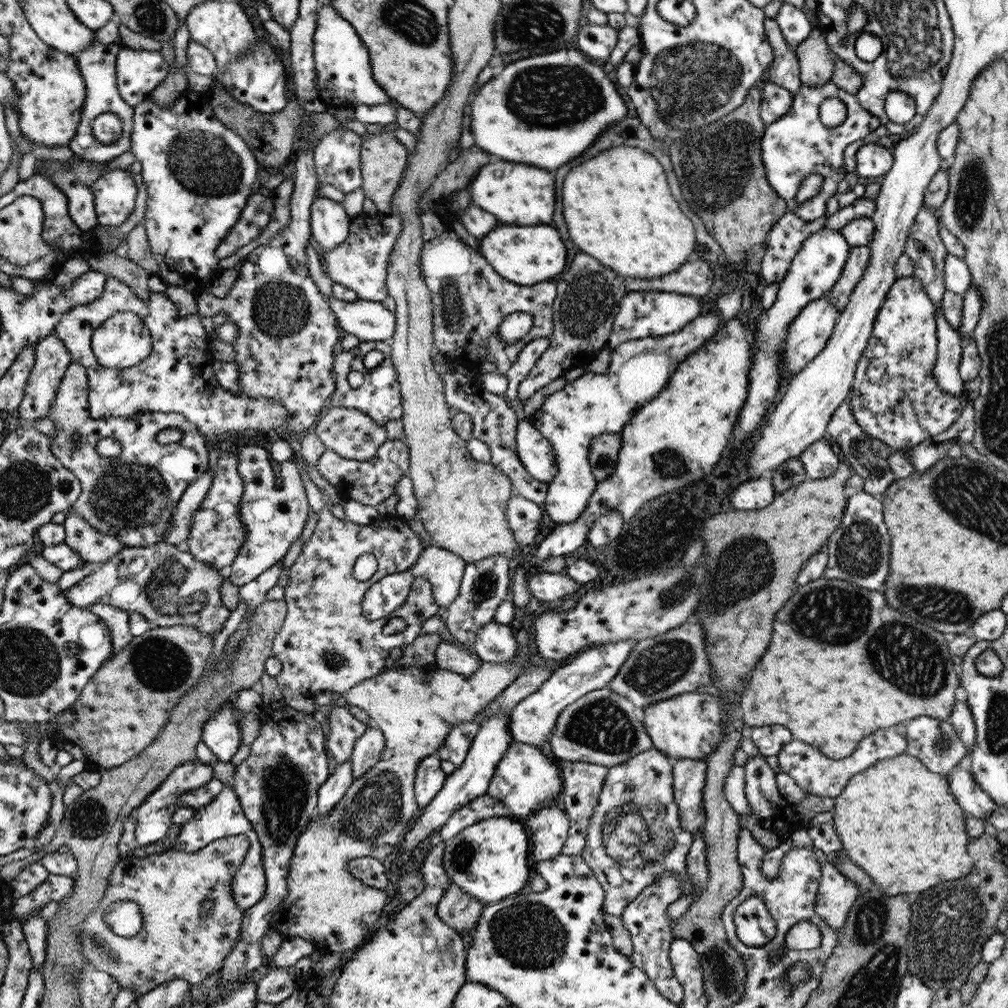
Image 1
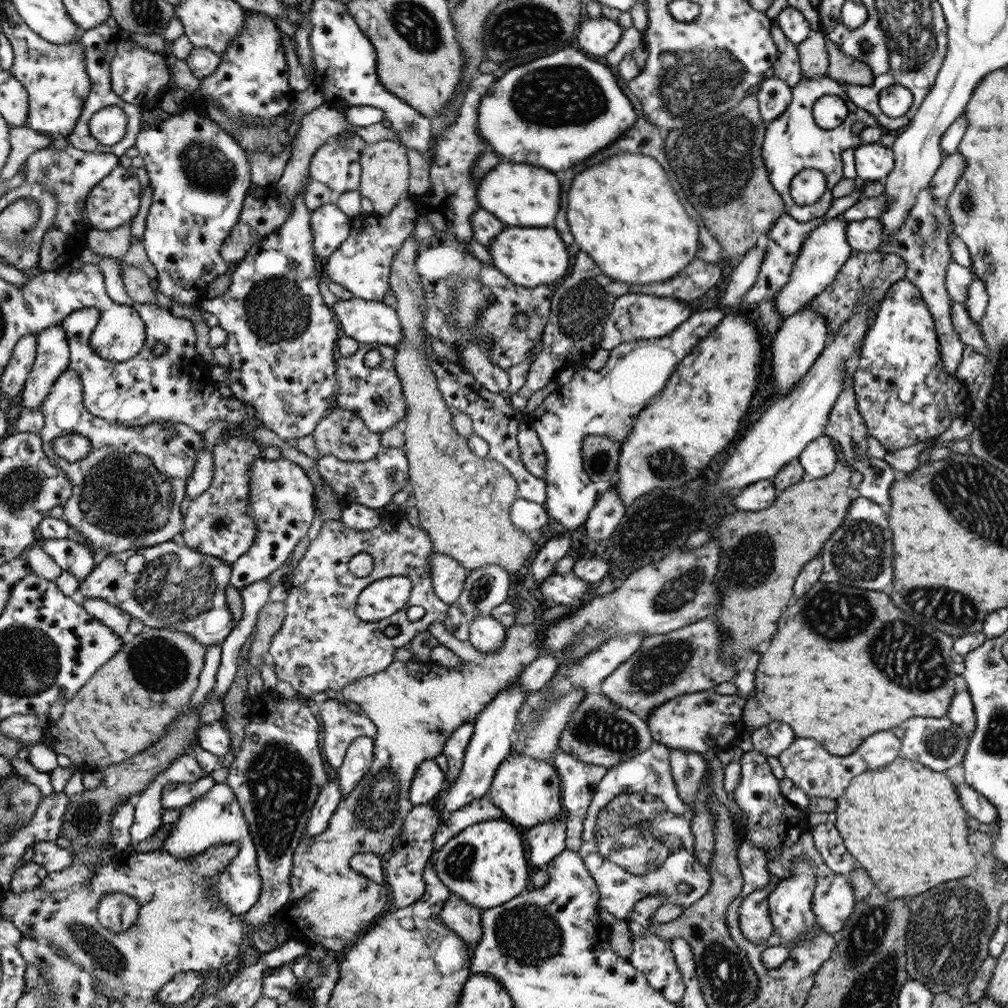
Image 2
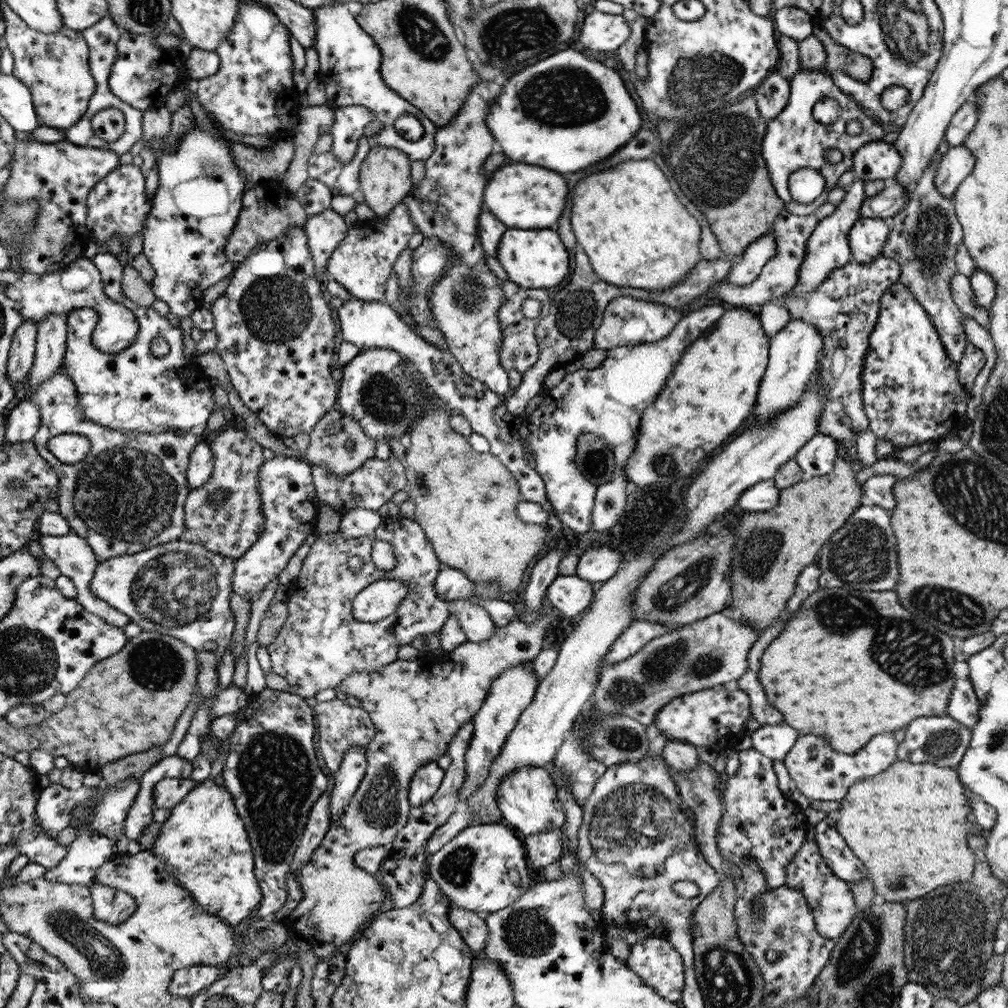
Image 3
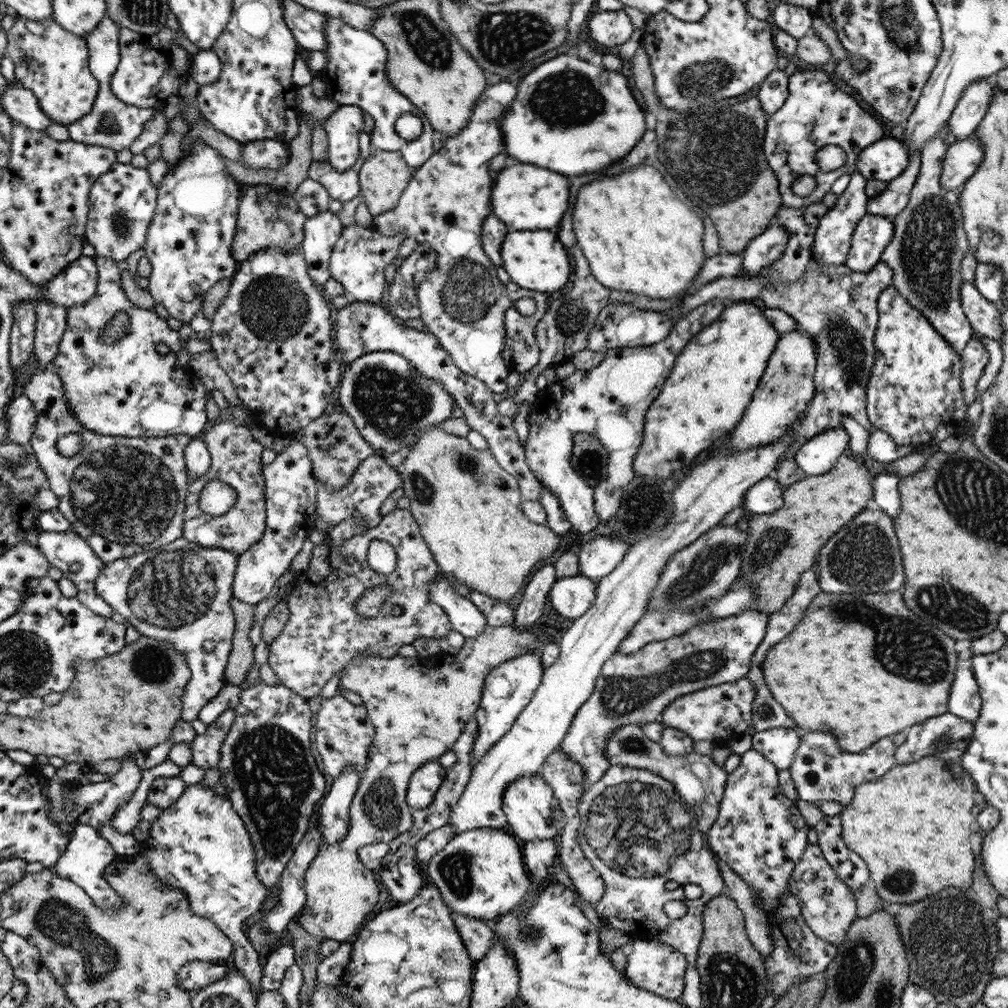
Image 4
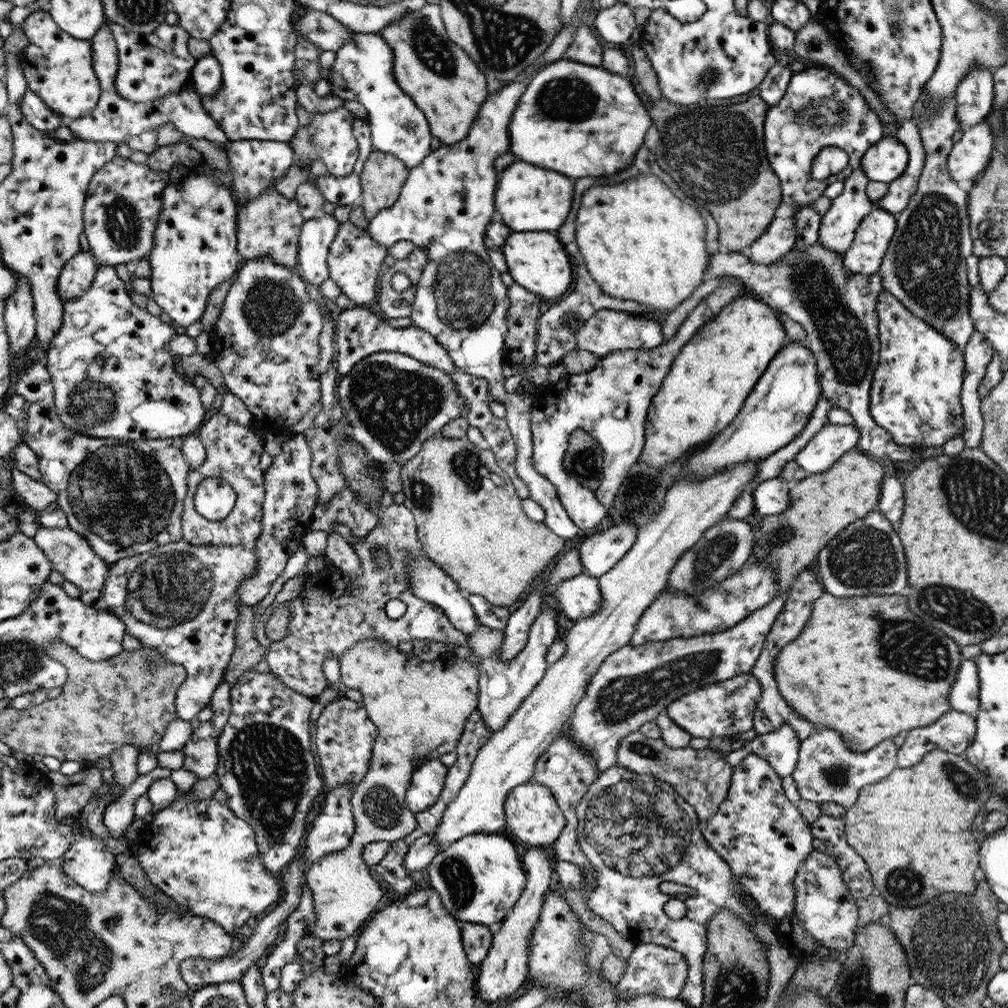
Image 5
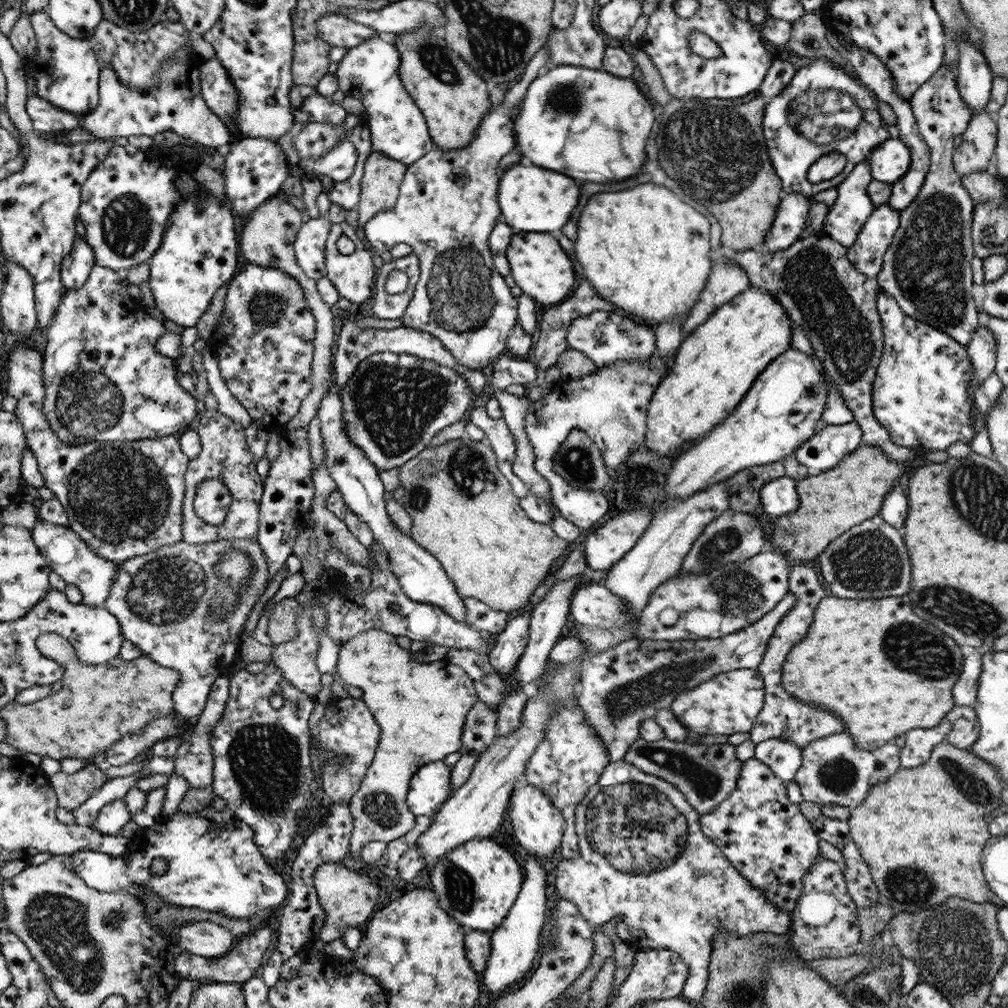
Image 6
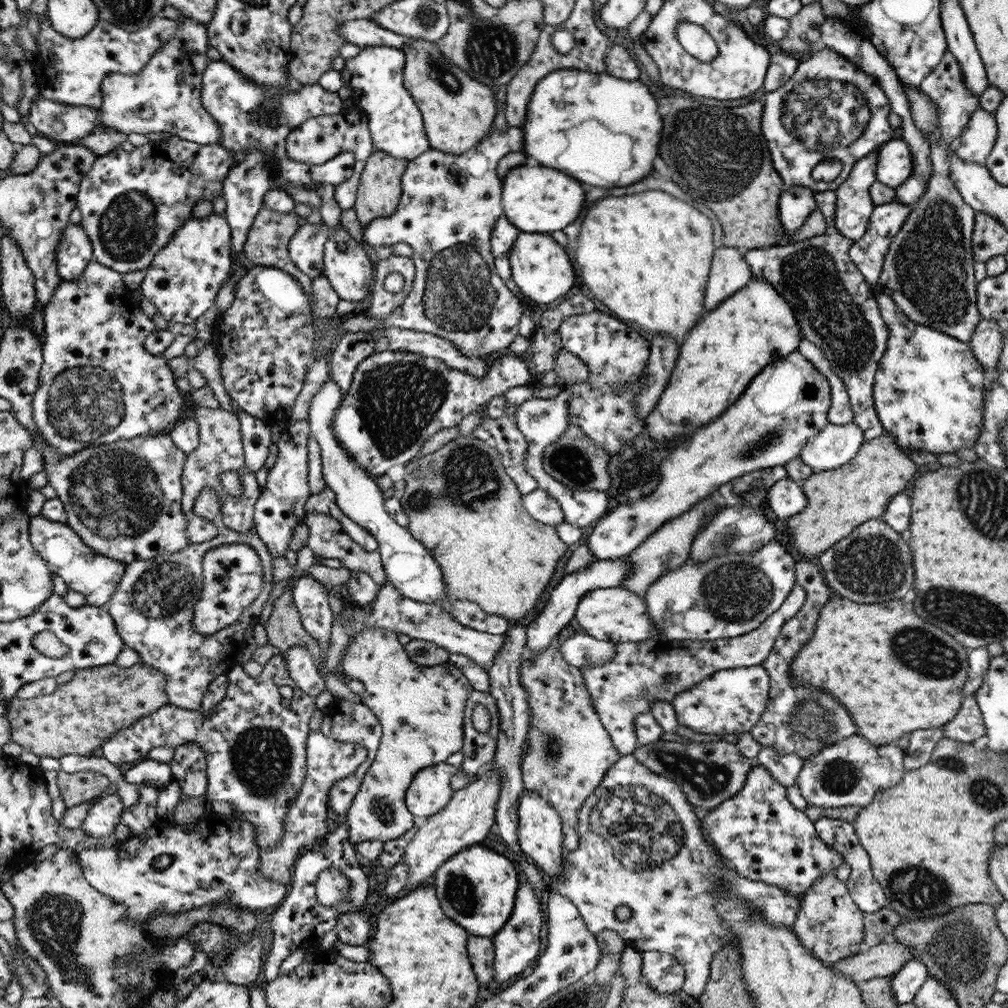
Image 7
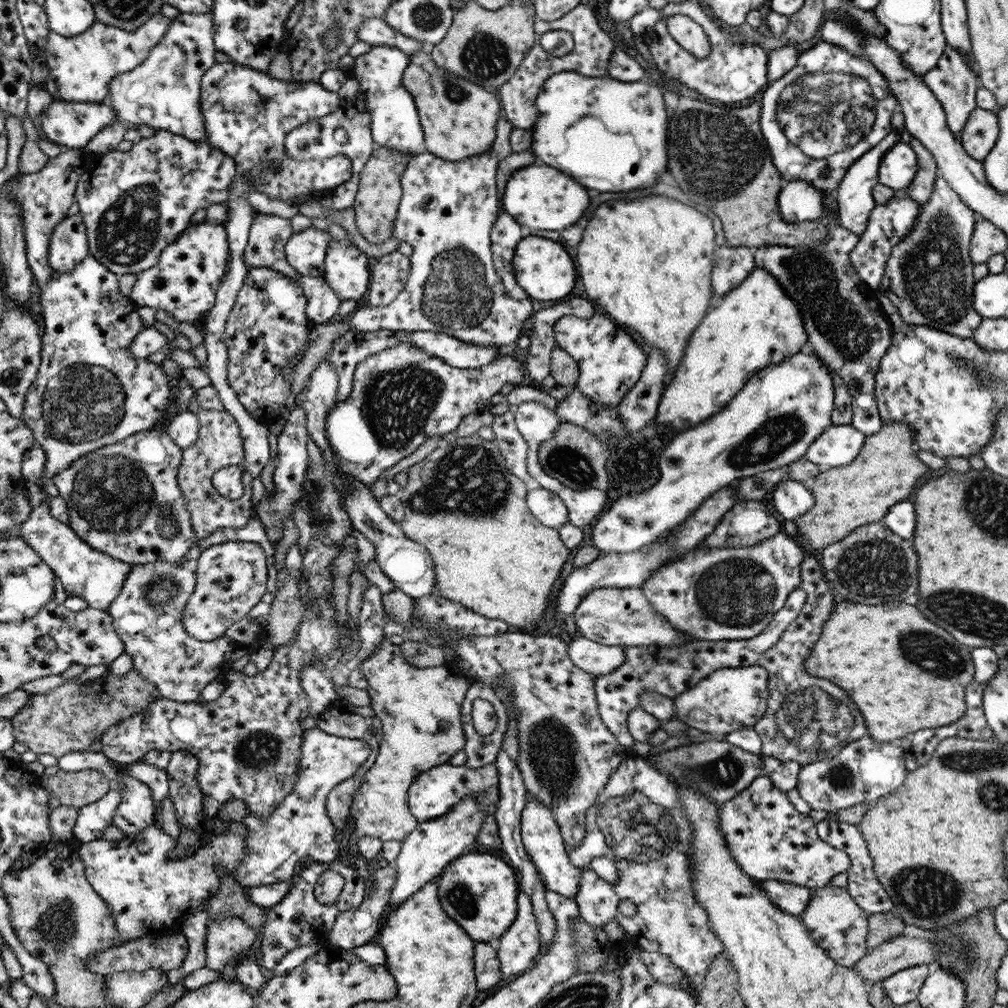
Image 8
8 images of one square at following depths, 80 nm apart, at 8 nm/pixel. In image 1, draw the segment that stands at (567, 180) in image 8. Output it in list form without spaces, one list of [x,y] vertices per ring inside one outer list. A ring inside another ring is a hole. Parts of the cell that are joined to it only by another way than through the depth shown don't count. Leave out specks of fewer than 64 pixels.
[[[496,162],[496,164],[486,164],[467,186],[474,200],[472,204],[494,214],[500,222],[518,224],[518,226],[552,222],[552,214],[556,208],[556,188],[550,172],[514,162]]]

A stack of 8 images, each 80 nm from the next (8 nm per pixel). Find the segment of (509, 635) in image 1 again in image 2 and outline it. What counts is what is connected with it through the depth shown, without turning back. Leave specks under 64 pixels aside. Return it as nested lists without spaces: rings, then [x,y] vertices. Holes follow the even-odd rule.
[[[479,614],[469,626],[469,641],[480,651],[496,652],[507,640],[507,627],[491,614]]]

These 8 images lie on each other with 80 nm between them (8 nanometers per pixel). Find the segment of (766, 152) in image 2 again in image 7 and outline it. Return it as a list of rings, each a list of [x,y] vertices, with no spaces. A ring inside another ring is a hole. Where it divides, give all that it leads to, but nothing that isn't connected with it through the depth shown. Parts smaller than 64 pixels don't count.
[[[825,46],[822,50],[806,55],[806,61],[799,63],[790,80],[778,90],[762,95],[761,131],[768,142],[774,168],[783,180],[784,187],[807,186],[814,193],[835,191],[848,178],[856,162],[893,138],[893,130],[888,123],[891,108],[886,95],[875,78],[868,76],[859,66],[831,48]],[[824,158],[838,159],[843,164],[838,178],[829,183],[812,180],[811,177],[813,166]]]

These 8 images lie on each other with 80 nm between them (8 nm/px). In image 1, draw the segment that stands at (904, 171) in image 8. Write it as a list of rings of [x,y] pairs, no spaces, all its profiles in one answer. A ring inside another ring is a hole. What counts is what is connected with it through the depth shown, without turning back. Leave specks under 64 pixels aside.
[[[881,142],[868,143],[858,149],[856,162],[855,173],[860,179],[884,176],[893,165],[893,152],[884,148]]]

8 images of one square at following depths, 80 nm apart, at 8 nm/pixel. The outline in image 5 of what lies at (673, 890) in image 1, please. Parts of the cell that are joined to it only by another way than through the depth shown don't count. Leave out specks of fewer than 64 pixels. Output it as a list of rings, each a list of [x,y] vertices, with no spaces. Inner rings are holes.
[[[644,943],[634,947],[627,960],[622,980],[617,984],[618,998],[654,995],[666,999],[677,999],[685,988],[687,962],[683,954],[671,948]]]

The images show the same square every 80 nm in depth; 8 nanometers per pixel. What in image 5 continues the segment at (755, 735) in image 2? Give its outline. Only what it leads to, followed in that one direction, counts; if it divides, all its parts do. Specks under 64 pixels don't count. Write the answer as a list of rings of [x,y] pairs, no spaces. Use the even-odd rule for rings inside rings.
[[[785,725],[770,734],[756,736],[752,742],[746,744],[750,753],[764,758],[780,778],[792,776],[798,763],[801,742],[790,726]]]

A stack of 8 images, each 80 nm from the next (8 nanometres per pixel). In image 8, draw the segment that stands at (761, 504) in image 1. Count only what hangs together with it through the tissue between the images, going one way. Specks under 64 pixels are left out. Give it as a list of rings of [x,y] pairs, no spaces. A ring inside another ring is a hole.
[[[785,478],[772,490],[774,510],[784,519],[796,520],[814,506],[812,492],[797,480]]]

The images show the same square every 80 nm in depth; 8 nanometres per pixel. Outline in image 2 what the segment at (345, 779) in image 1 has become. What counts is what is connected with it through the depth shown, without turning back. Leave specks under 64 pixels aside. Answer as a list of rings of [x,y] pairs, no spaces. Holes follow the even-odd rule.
[[[328,780],[328,786],[324,786],[323,792],[319,794],[319,799],[315,802],[312,809],[312,818],[308,822],[308,832],[306,837],[315,837],[321,835],[328,828],[333,812],[338,808],[340,800],[340,780]]]

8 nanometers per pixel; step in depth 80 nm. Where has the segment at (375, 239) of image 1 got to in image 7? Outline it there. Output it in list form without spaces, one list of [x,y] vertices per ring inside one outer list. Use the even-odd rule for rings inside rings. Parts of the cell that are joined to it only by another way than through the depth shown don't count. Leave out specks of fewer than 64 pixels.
[[[341,224],[331,231],[326,244],[326,252],[323,254],[323,264],[325,269],[323,276],[326,276],[340,300],[358,303],[370,294],[372,262],[366,256],[366,252],[362,250],[362,246],[352,238],[350,232]],[[339,242],[345,243],[345,250],[338,249]]]

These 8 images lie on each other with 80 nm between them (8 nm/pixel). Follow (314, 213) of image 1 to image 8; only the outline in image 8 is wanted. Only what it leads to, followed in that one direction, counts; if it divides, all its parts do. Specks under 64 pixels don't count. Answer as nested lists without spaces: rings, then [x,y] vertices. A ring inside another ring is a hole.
[[[315,226],[295,233],[286,245],[287,262],[301,276],[324,277],[327,254],[333,242],[332,236]]]

